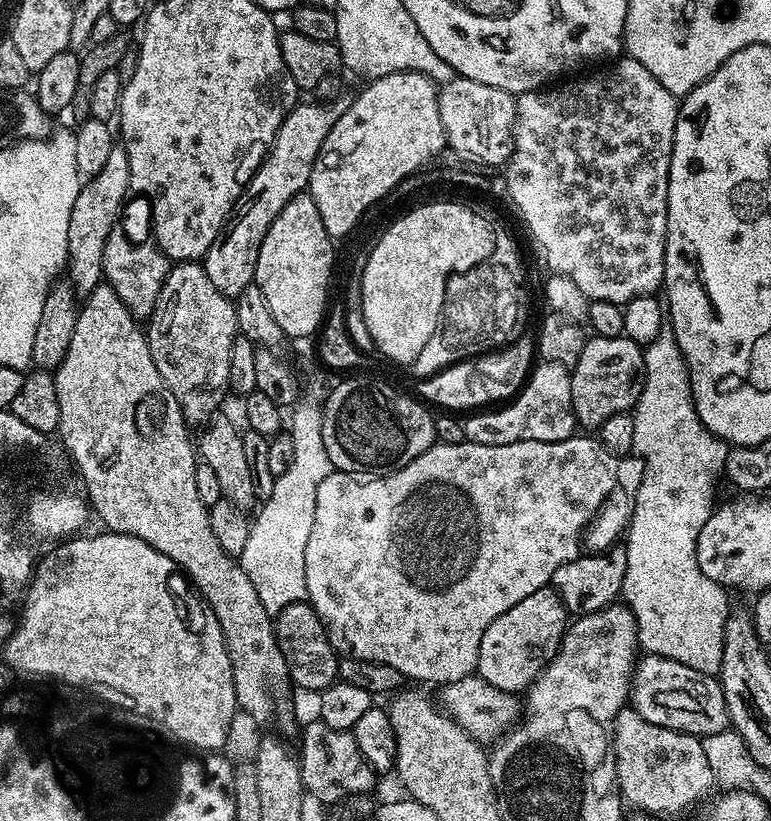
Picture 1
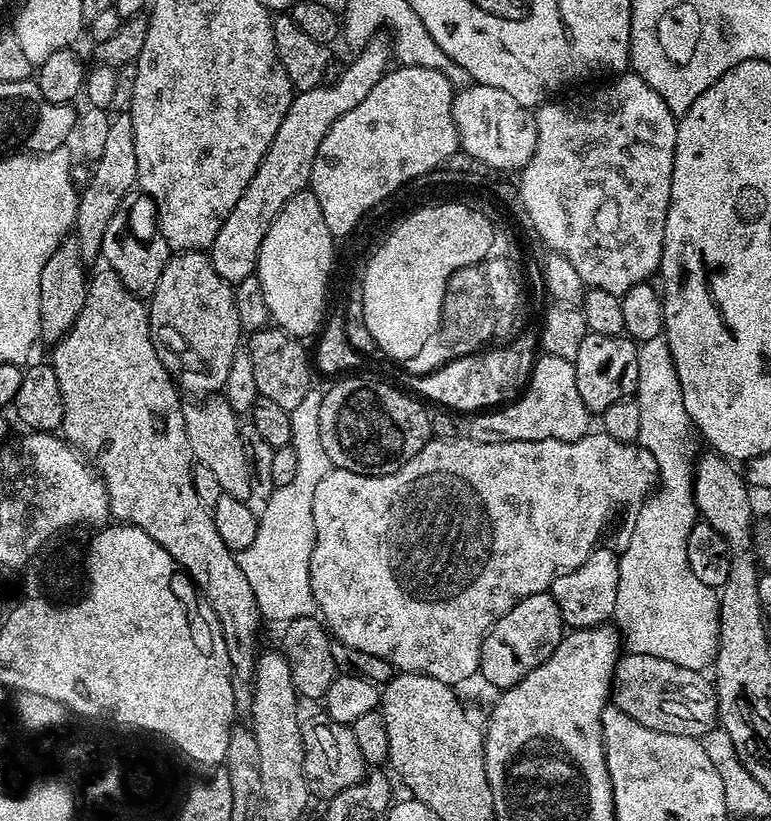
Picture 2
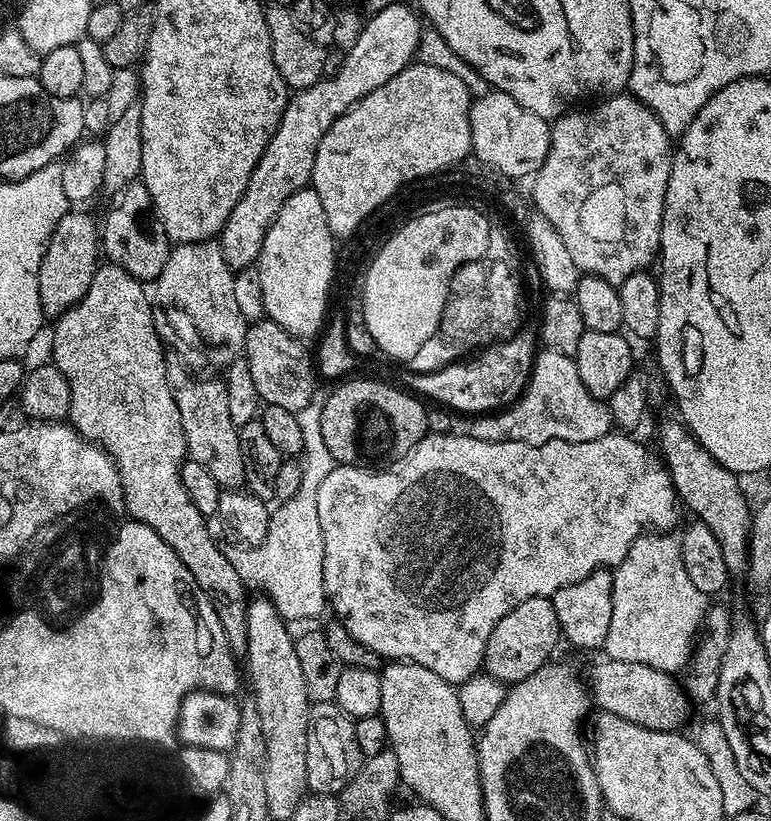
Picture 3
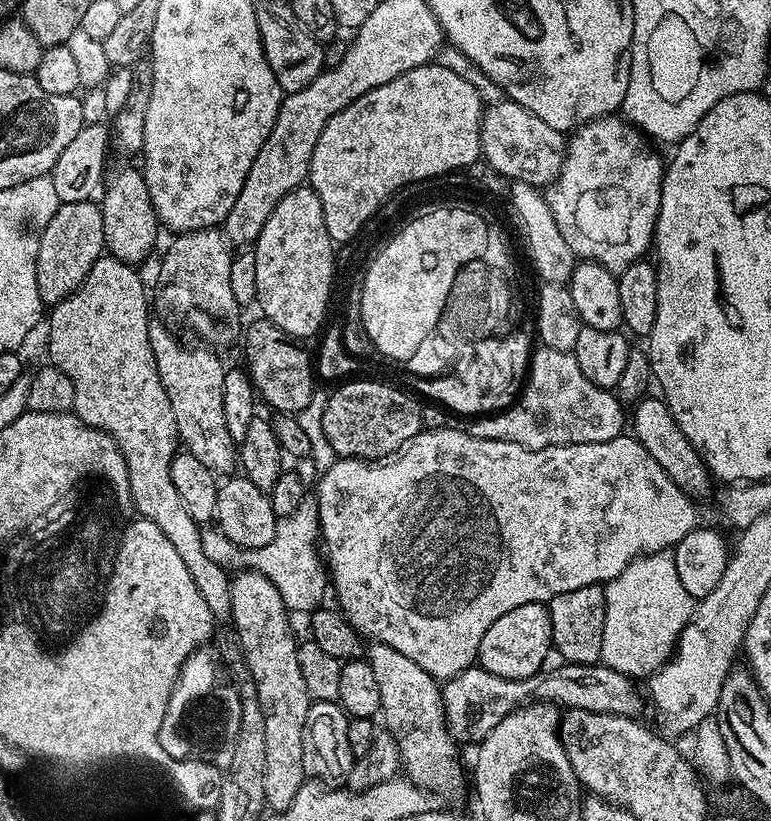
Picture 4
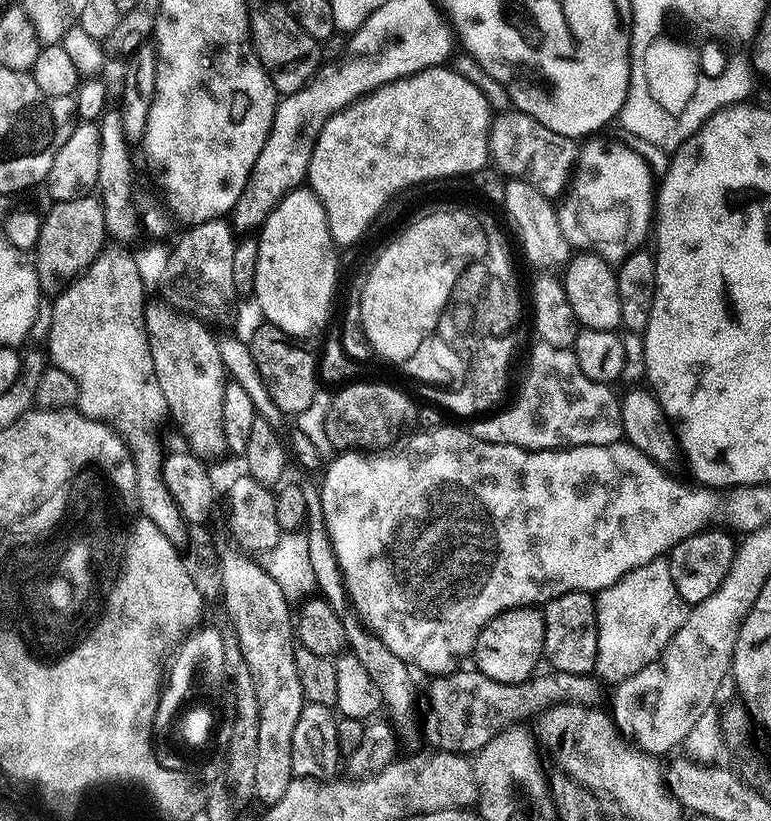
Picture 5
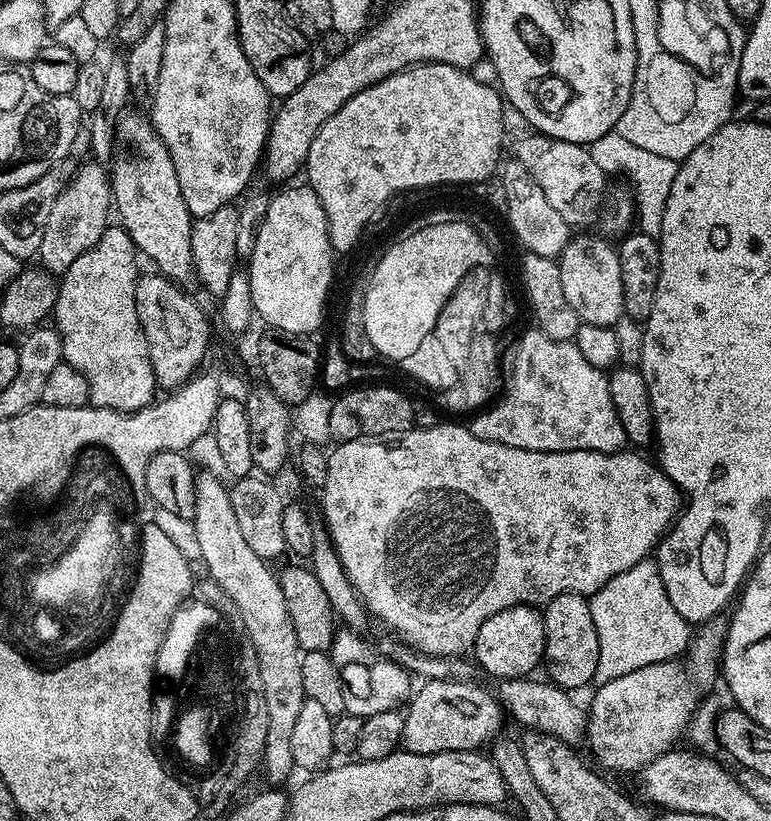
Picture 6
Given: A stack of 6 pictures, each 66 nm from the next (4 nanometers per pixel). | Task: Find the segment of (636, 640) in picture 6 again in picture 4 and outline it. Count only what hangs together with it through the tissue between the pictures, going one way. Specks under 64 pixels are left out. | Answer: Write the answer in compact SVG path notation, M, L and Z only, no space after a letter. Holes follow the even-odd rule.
M665 550L637 556L630 562L630 566L626 566L626 570L622 570L622 574L618 574L618 578L609 580L604 588L604 605L606 618L602 626L602 654L599 663L629 678L648 678L672 659L680 631L692 617L694 597L686 590L686 586L682 586L682 578L678 578L675 555Z

